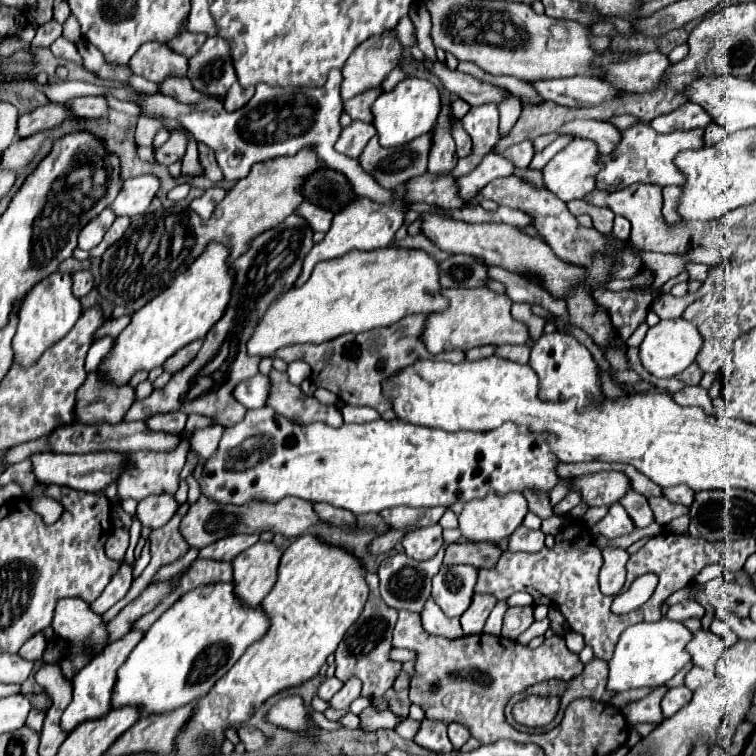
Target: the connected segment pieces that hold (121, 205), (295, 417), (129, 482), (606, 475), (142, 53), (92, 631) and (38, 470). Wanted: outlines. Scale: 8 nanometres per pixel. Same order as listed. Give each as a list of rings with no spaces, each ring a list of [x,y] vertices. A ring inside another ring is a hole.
[[[142,174],[124,180],[118,198],[112,202],[116,216],[138,216],[144,214],[160,188],[160,178],[154,174]]]
[[[272,370],[272,392],[268,398],[268,406],[272,406],[278,414],[284,418],[298,422],[298,424],[310,424],[310,422],[324,422],[328,426],[342,426],[342,412],[336,406],[320,404],[314,396],[302,394],[302,390],[288,382],[288,376]]]
[[[182,446],[168,456],[156,452],[134,452],[128,456],[120,476],[120,496],[144,500],[150,494],[174,494],[186,462]]]
[[[598,472],[572,478],[572,488],[580,490],[588,506],[612,506],[632,490],[632,484],[624,472]]]
[[[160,42],[144,44],[128,64],[134,74],[152,82],[164,82],[170,76],[188,76],[188,58],[172,52]]]
[[[62,598],[56,604],[52,628],[68,644],[66,658],[80,656],[82,652],[98,656],[108,644],[108,624],[82,598]]]
[[[34,452],[30,454],[34,476],[44,484],[68,484],[84,492],[100,492],[114,478],[120,476],[126,456],[118,452],[92,452],[92,454],[52,454],[52,452]]]

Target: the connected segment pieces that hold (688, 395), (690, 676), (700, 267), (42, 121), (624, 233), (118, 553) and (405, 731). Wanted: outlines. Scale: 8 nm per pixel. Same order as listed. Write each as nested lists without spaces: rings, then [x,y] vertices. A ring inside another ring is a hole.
[[[686,386],[680,392],[672,394],[672,398],[676,400],[676,404],[682,404],[682,406],[698,406],[706,414],[712,414],[712,398],[710,398],[708,390],[702,388],[702,386]]]
[[[692,666],[692,670],[686,674],[686,686],[690,688],[690,690],[696,690],[698,686],[702,686],[704,682],[708,682],[710,680],[710,672],[708,670],[704,670],[704,668],[700,668],[700,666]]]
[[[688,264],[686,268],[688,268],[690,281],[699,281],[703,283],[712,271],[713,266],[707,266],[704,264]]]
[[[48,102],[32,112],[26,112],[18,120],[18,136],[32,136],[32,132],[42,132],[44,128],[54,128],[70,118],[70,106],[60,102]]]
[[[616,216],[614,218],[614,230],[612,230],[612,236],[618,236],[620,240],[626,240],[630,238],[630,224],[624,216]]]
[[[116,530],[110,538],[108,538],[108,544],[106,544],[106,552],[108,556],[112,556],[114,560],[124,560],[124,554],[128,550],[128,532],[126,530]]]
[[[406,716],[406,718],[400,718],[400,722],[398,722],[398,726],[396,726],[396,732],[398,732],[402,738],[412,740],[414,734],[416,734],[416,730],[418,730],[418,726],[420,726],[420,722],[416,722],[416,720],[412,720],[410,716]]]

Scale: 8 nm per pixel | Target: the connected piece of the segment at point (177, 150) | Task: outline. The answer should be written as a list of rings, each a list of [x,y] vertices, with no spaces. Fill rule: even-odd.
[[[172,132],[170,140],[166,144],[162,144],[160,148],[154,148],[154,158],[158,164],[170,166],[172,162],[176,162],[178,158],[184,156],[186,152],[186,136],[182,132]]]

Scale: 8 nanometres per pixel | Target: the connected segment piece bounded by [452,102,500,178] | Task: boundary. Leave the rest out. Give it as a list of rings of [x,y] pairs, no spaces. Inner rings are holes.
[[[482,104],[482,106],[472,106],[470,112],[462,118],[464,130],[472,138],[472,152],[466,158],[460,158],[458,168],[452,170],[454,178],[460,178],[468,172],[472,172],[480,160],[492,150],[496,140],[500,138],[498,134],[498,104]]]

